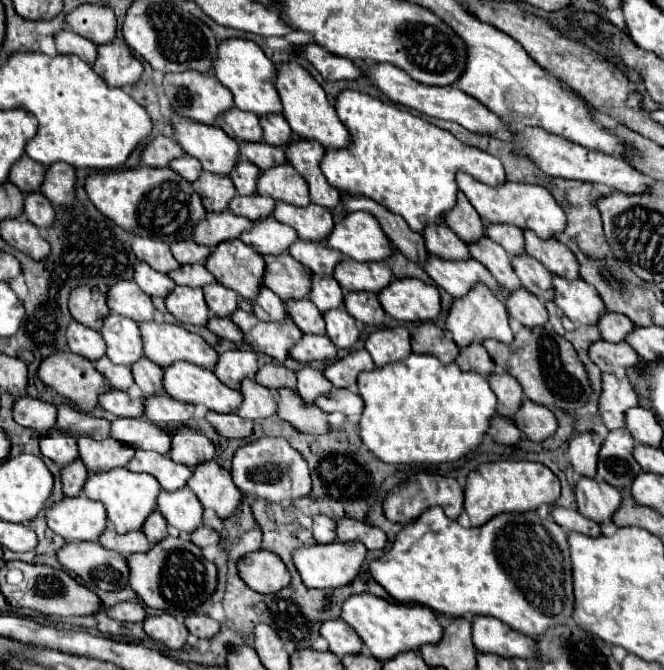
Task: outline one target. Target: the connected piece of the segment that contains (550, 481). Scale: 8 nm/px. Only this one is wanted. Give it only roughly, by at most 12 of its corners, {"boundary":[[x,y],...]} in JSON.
{"boundary":[[490,462],[468,474],[472,526],[560,498],[538,462]]}

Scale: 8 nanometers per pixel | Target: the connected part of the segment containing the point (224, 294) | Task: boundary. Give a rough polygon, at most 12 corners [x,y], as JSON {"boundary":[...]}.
{"boundary":[[222,284],[204,288],[212,314],[232,316],[238,308],[236,292]]}

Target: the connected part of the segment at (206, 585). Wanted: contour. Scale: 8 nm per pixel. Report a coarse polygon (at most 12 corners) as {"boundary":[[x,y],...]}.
{"boundary":[[184,538],[128,558],[130,586],[162,612],[190,614],[218,570]]}

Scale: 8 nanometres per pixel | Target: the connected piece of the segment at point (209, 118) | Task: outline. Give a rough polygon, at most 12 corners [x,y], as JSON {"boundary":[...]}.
{"boundary":[[164,76],[164,94],[180,116],[214,126],[234,108],[216,76]]}

